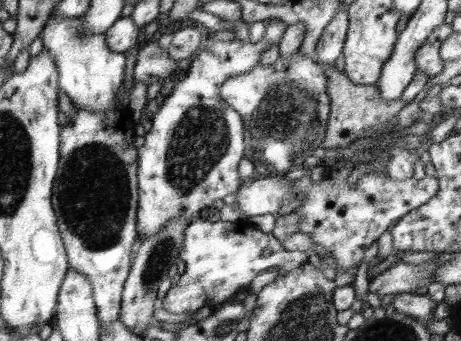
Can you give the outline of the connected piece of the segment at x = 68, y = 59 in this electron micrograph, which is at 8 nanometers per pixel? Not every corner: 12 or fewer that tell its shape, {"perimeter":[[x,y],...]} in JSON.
{"perimeter":[[50,16],[40,38],[60,89],[90,110],[111,108],[124,52],[81,19]]}

